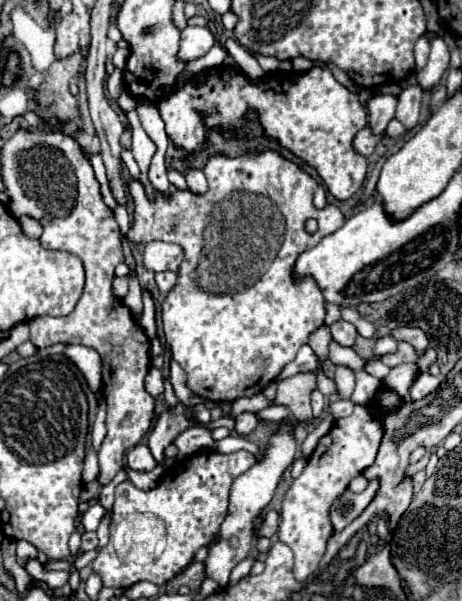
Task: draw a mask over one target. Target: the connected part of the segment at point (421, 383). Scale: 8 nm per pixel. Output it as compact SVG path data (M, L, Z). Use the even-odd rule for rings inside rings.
M420 373L418 379L414 381L414 385L410 387L410 399L416 401L416 399L424 399L426 395L430 395L432 391L436 391L440 385L440 379L438 377L432 377L428 373Z

